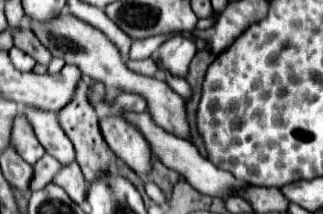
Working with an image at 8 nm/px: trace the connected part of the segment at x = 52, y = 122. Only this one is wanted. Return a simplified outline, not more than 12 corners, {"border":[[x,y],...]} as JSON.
{"border":[[24,107],[46,153],[62,165],[74,161],[74,145],[56,113]]}

